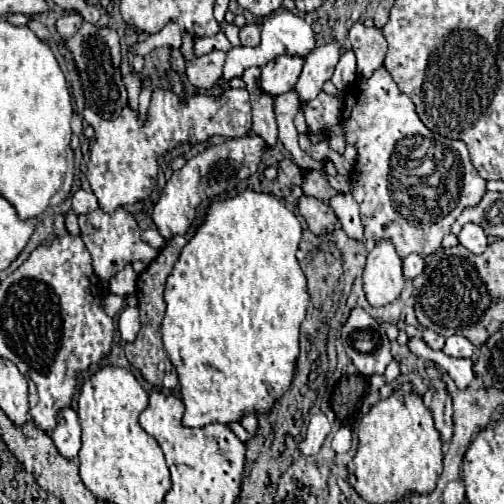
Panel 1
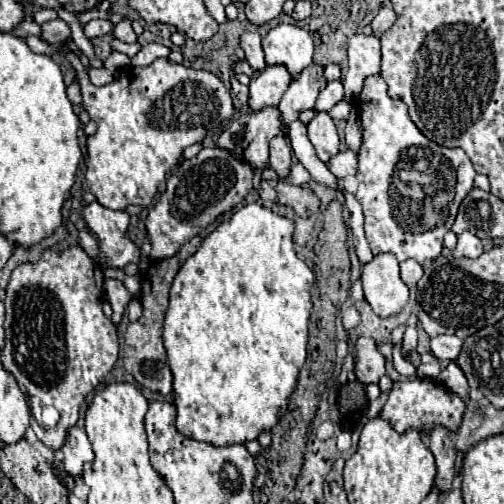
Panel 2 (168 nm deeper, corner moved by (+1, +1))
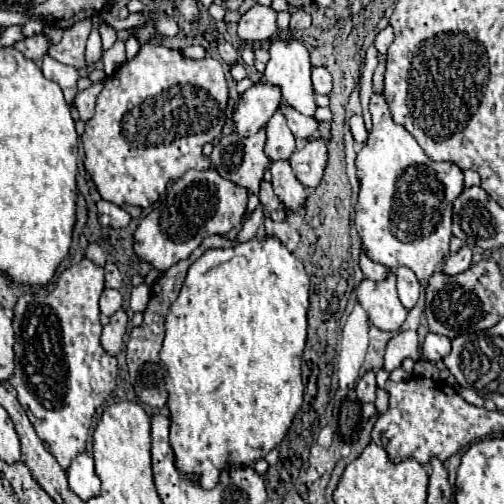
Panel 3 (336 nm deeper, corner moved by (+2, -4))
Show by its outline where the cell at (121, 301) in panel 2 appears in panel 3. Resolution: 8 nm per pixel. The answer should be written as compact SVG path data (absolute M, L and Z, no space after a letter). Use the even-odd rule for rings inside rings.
M120 309L118 313L114 313L110 317L110 323L104 327L102 337L100 337L100 345L102 345L102 349L108 355L114 355L116 357L122 351L122 337L126 333L126 323L128 323L128 317Z

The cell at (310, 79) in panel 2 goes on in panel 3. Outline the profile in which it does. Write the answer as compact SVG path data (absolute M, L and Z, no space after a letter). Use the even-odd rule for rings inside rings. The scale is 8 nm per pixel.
M278 109L272 119L266 123L266 147L264 153L268 155L268 159L272 163L288 159L294 149L296 149L296 139L292 135L292 131L286 125L286 117L282 115L282 111Z

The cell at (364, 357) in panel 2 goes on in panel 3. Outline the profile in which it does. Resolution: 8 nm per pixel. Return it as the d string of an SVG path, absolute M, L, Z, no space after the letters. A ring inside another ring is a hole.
M366 373L358 385L356 385L356 395L358 395L358 401L360 403L374 403L376 399L376 379L374 379L374 373Z

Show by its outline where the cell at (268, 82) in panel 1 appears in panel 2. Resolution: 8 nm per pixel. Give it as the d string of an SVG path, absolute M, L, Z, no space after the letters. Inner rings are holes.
M267 66L257 78L251 78L249 106L251 110L261 110L265 106L279 104L287 86L291 84L291 74L285 66Z

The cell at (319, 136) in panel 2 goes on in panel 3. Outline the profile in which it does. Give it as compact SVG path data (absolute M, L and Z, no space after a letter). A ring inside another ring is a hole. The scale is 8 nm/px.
M312 139L306 143L306 147L302 147L300 151L294 151L288 161L298 181L308 189L316 189L328 161L326 143L322 139Z

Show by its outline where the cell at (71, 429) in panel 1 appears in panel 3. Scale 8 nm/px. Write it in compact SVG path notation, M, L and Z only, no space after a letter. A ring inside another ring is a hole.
M82 453L72 461L72 465L68 469L68 483L70 483L70 489L82 501L92 499L94 495L102 493L100 479L94 473L94 459L88 453Z

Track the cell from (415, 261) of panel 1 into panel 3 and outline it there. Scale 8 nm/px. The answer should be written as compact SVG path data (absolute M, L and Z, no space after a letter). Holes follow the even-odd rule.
M398 267L394 271L394 275L396 275L396 281L398 281L400 301L410 311L416 305L418 297L420 297L420 283L418 283L416 275L410 269L406 269L406 267Z

